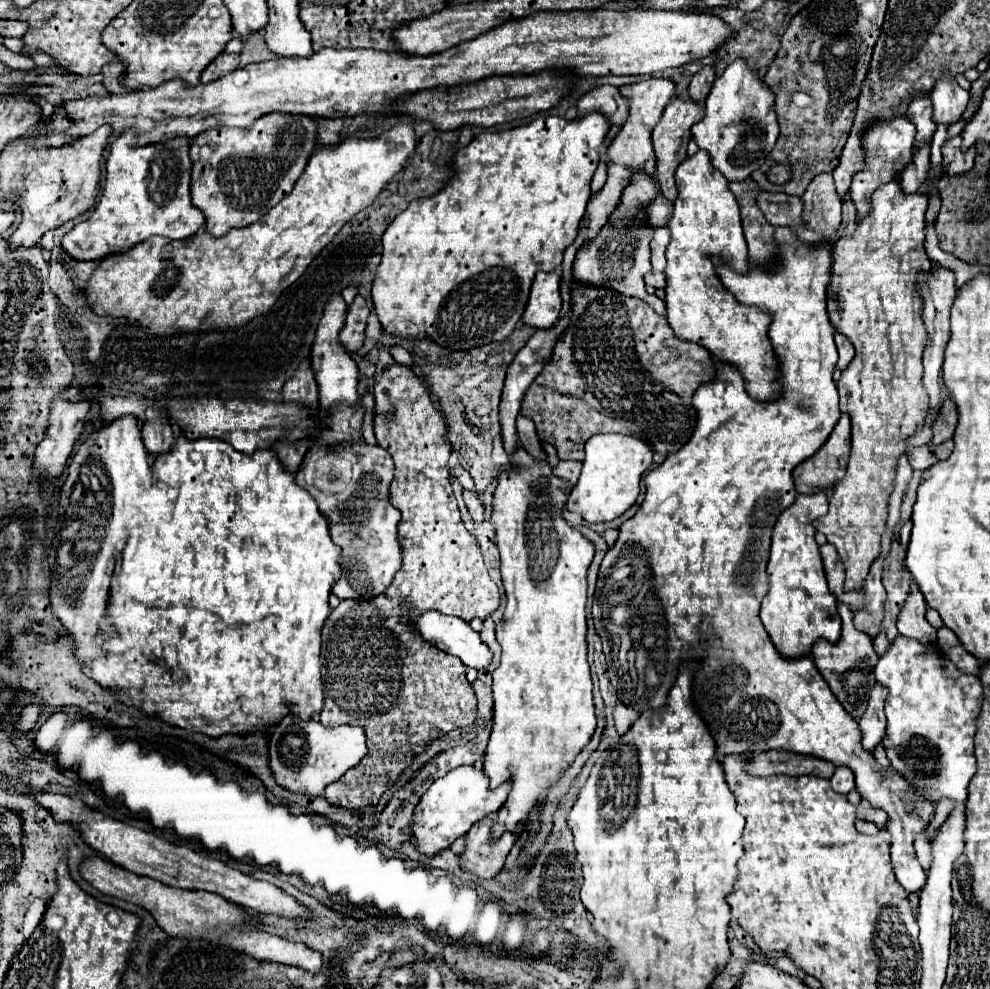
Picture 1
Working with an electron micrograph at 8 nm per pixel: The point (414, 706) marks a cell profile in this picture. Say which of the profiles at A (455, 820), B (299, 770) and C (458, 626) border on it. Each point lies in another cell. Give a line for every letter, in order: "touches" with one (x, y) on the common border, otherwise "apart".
A: apart
B: touches (365, 744)
C: touches (435, 645)

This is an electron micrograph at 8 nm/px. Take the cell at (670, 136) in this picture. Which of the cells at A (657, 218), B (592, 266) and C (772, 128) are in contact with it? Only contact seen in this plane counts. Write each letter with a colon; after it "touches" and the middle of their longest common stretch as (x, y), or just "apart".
A: touches (664, 197)
B: touches (657, 184)
C: touches (697, 121)

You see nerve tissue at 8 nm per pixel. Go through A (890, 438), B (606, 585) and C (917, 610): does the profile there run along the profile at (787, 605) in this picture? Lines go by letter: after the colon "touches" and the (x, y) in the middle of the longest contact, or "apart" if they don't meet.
A: touches (823, 515)
B: touches (768, 558)
C: apart

